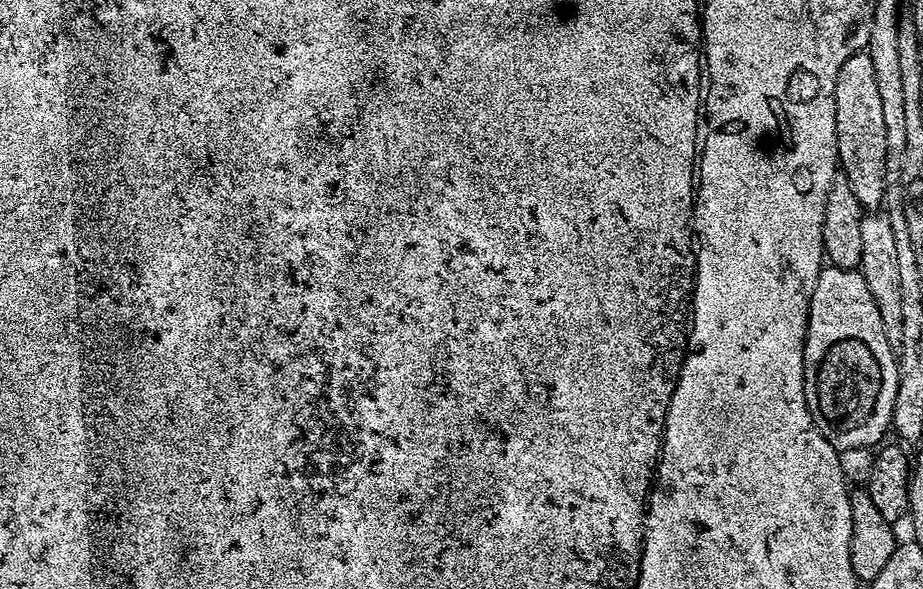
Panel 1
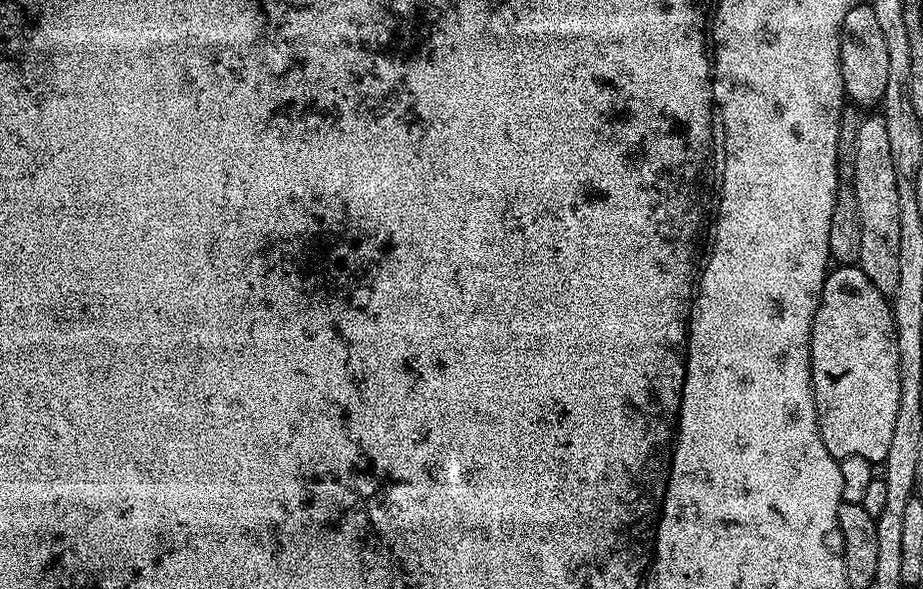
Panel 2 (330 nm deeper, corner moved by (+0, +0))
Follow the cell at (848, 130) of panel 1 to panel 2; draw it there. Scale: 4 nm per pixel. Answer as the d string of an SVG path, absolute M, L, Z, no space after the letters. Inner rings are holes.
M858 2L850 14L846 14L846 22L840 31L840 69L845 97L857 109L872 110L875 104L877 107L883 101L890 75L890 58L886 55L886 42L871 3Z

